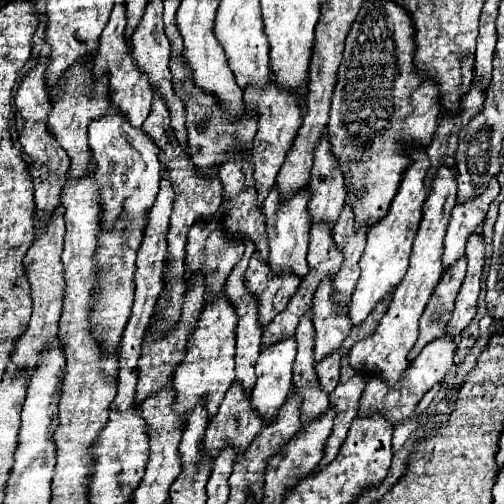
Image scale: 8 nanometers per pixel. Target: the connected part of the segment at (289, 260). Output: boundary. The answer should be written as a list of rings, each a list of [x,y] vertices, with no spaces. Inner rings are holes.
[[[277,190],[269,192],[269,198],[263,204],[265,212],[265,224],[267,224],[267,240],[269,240],[269,268],[273,274],[297,274],[299,278],[305,278],[309,272],[307,266],[307,242],[309,242],[309,214],[307,214],[307,202],[309,202],[309,190],[305,194],[297,194],[293,202],[277,202]]]

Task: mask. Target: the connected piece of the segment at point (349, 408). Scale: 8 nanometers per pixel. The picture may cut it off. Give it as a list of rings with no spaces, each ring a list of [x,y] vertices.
[[[341,358],[341,378],[339,378],[339,384],[333,390],[333,394],[329,394],[329,406],[333,406],[333,410],[335,410],[333,430],[327,438],[325,454],[319,462],[319,466],[315,468],[317,472],[327,468],[329,462],[335,460],[335,456],[347,436],[349,424],[357,416],[357,406],[359,406],[359,398],[361,398],[363,390],[365,390],[365,378],[361,378],[361,374],[353,374],[353,370],[349,370],[347,358]]]

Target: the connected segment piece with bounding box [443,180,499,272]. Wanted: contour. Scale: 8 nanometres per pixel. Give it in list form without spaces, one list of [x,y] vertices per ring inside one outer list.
[[[493,180],[489,190],[481,194],[481,198],[473,198],[473,202],[465,202],[465,206],[455,206],[451,214],[451,222],[445,236],[445,252],[443,252],[443,270],[447,272],[459,258],[465,254],[465,244],[469,236],[477,230],[477,226],[485,220],[489,204],[499,194],[499,182]]]

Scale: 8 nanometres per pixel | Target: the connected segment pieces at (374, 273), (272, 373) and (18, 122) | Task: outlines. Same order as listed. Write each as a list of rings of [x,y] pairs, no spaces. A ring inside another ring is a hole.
[[[413,148],[409,152],[409,156],[413,158],[413,164],[403,174],[399,192],[397,192],[397,196],[389,208],[389,214],[381,222],[377,222],[377,226],[371,226],[371,230],[367,234],[367,246],[365,246],[365,252],[363,252],[361,262],[359,262],[361,278],[357,282],[357,288],[355,288],[353,298],[351,298],[351,308],[347,312],[353,326],[359,326],[375,310],[375,306],[381,300],[385,300],[387,296],[393,294],[393,290],[403,280],[403,276],[409,268],[411,242],[413,242],[415,232],[419,228],[423,202],[427,198],[425,176],[429,170],[429,158],[427,158],[423,148]]]
[[[281,340],[261,352],[257,360],[257,384],[251,392],[251,408],[265,420],[275,422],[279,408],[291,392],[291,366],[297,342]]]
[[[37,64],[21,82],[17,96],[15,96],[15,126],[23,150],[23,160],[29,166],[29,174],[35,184],[35,216],[39,222],[45,226],[49,220],[49,214],[53,214],[53,208],[59,204],[61,188],[67,182],[67,172],[69,172],[69,156],[65,150],[59,146],[59,142],[47,132],[47,116],[51,110],[51,102],[47,96],[47,86],[45,86],[45,64]]]

